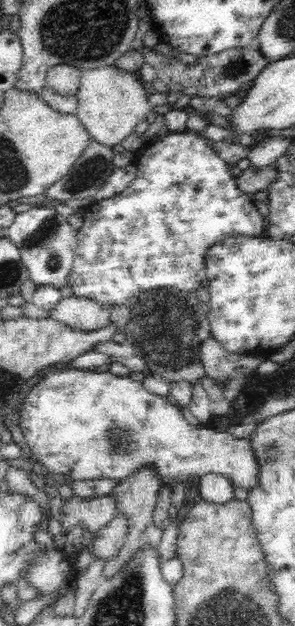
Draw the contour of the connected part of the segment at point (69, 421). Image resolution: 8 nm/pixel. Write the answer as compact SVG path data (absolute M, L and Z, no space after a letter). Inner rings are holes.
M53 368L23 398L20 428L33 456L51 473L64 474L72 480L113 478L121 481L149 464L155 468L164 486L168 486L171 480L185 480L204 474L226 476L246 491L257 485L260 465L249 438L234 438L228 432L218 432L203 425L192 426L184 419L179 405L145 390L141 377L118 376L109 371Z

